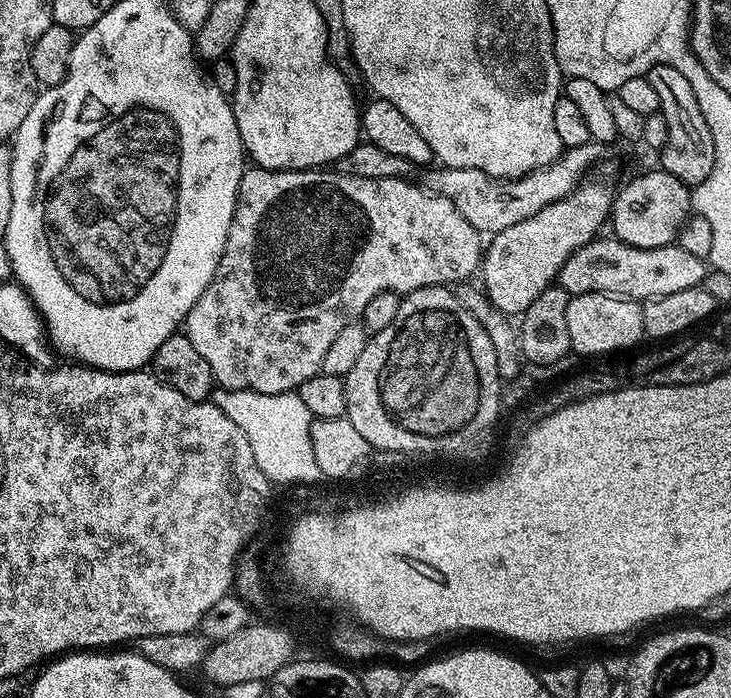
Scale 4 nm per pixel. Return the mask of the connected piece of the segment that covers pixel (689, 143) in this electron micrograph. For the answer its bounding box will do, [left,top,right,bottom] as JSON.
[646,64,714,186]

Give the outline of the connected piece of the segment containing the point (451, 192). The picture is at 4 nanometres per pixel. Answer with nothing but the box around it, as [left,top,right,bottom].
[422,142,606,234]

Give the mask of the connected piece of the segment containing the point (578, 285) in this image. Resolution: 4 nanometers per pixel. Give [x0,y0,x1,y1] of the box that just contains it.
[558,238,705,302]

